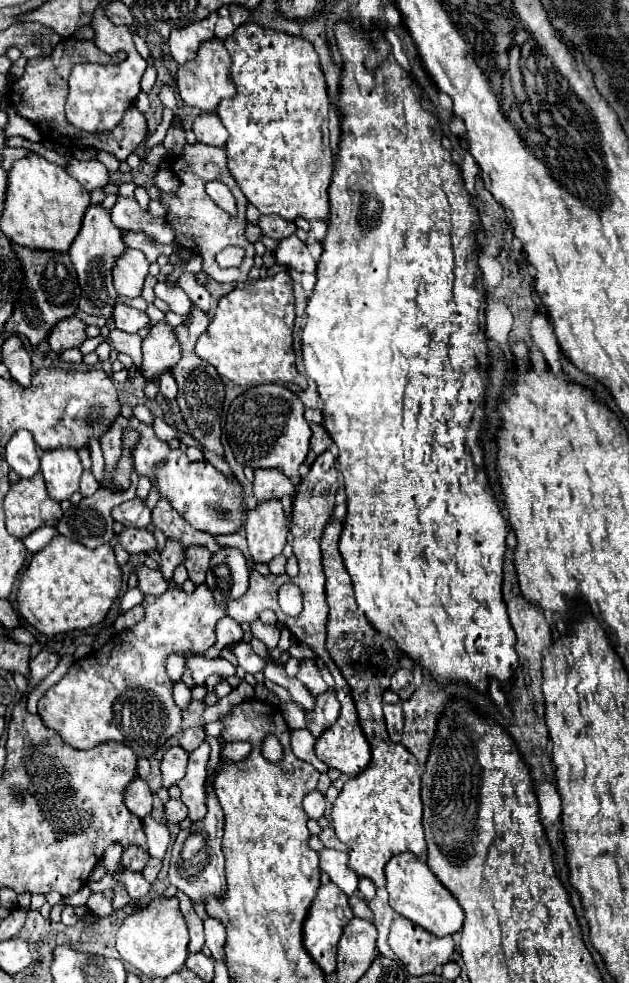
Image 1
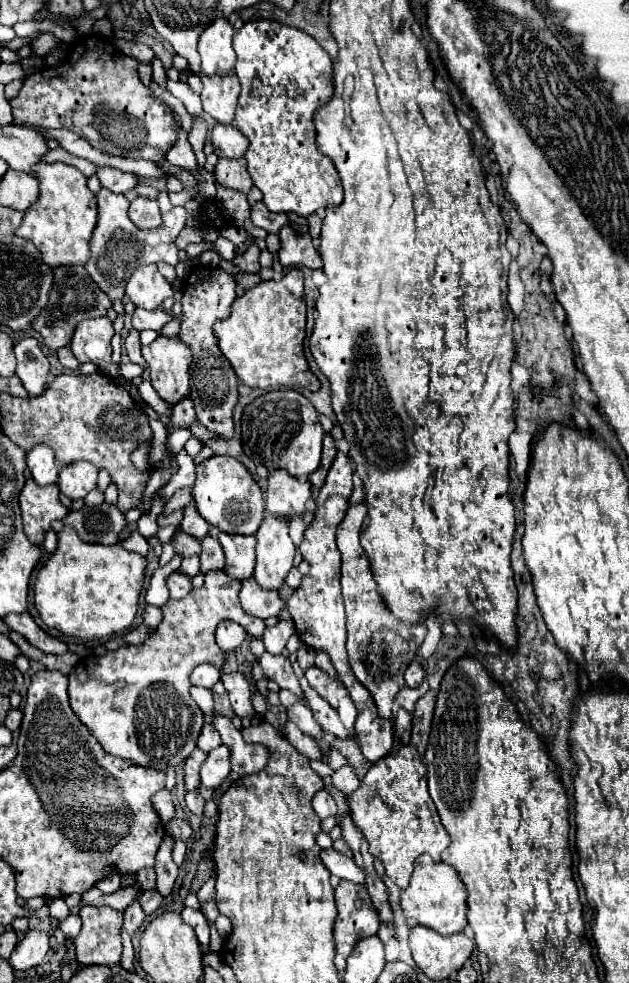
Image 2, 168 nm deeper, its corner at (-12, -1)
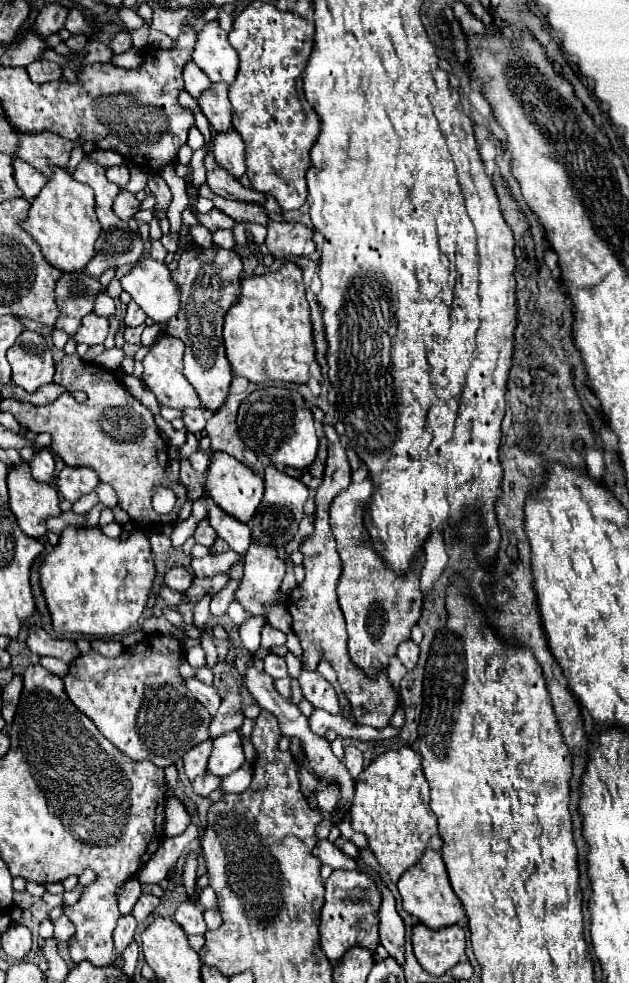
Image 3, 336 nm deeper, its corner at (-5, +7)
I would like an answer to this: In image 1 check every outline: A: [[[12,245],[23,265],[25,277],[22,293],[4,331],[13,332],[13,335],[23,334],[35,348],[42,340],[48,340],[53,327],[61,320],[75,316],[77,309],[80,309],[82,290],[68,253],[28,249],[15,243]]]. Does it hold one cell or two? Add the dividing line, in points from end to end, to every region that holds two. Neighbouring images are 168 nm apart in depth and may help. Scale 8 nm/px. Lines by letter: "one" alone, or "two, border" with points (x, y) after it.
A: one

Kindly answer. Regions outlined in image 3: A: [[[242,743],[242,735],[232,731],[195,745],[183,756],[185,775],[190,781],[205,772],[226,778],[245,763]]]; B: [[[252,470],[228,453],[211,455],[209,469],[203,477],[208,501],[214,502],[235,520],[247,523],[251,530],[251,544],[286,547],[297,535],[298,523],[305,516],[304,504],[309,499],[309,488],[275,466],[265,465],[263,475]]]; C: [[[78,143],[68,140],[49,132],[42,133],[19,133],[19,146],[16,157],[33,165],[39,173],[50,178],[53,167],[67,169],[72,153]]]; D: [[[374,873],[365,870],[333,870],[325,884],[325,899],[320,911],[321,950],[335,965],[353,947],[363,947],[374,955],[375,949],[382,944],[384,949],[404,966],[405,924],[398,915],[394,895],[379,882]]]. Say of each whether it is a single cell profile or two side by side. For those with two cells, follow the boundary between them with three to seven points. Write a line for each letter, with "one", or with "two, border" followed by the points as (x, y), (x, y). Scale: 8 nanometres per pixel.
A: two, border (213, 740), (206, 765), (207, 771)
B: two, border (262, 475), (264, 484), (262, 498), (255, 513), (247, 522)
C: one
D: two, border (378, 881), (376, 887), (381, 894), (381, 902), (378, 906), (378, 936), (380, 943)

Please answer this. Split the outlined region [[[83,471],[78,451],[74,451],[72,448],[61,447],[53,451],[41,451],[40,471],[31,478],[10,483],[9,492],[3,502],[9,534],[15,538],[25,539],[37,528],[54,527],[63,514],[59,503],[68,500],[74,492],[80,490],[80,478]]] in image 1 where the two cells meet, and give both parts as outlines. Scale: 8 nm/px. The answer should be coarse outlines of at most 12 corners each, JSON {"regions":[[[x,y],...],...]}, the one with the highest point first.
{"regions":[[[72,448],[41,451],[49,497],[68,500],[84,469]],[[41,471],[10,483],[7,531],[25,539],[63,514]]]}

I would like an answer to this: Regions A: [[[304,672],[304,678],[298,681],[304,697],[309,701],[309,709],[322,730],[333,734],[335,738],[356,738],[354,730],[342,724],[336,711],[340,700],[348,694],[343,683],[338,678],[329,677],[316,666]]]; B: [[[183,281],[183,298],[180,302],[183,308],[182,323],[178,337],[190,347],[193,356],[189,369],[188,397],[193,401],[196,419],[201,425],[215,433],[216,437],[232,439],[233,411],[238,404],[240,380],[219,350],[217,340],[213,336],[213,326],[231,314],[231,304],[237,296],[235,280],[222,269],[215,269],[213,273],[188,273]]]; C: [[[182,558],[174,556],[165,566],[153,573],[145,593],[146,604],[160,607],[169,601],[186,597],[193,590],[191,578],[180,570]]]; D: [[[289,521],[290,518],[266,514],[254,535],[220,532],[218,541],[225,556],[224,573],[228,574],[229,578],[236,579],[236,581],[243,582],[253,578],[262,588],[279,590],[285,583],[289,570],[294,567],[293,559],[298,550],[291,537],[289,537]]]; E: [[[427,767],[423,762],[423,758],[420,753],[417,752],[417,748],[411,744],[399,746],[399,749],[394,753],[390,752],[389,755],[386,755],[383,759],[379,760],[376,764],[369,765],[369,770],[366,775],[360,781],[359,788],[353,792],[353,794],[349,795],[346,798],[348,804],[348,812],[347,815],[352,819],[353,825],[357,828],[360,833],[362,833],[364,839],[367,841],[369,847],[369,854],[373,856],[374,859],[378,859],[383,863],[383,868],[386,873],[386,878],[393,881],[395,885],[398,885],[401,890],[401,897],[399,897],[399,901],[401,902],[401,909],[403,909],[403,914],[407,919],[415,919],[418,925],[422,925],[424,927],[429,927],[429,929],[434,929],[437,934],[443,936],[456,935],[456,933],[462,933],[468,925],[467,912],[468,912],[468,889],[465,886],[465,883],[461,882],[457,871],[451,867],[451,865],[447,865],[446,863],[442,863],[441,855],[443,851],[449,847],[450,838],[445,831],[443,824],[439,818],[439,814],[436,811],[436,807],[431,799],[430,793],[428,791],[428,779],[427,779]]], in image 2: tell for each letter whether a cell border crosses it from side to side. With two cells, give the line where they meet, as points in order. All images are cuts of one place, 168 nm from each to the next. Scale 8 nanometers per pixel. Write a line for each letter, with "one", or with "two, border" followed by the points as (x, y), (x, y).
A: two, border (305, 677), (308, 684), (335, 708)
B: one
C: two, border (179, 570), (174, 571), (165, 580), (170, 597)
D: two, border (254, 535), (255, 566), (253, 577)
E: two, border (441, 862), (436, 861), (423, 852), (413, 862), (409, 882), (402, 890)

